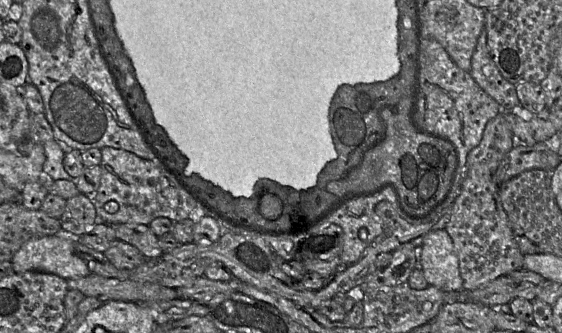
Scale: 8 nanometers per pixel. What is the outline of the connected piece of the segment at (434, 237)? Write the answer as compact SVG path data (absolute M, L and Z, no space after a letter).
M447 230L431 231L421 246L419 268L430 286L444 292L461 291L459 259Z

